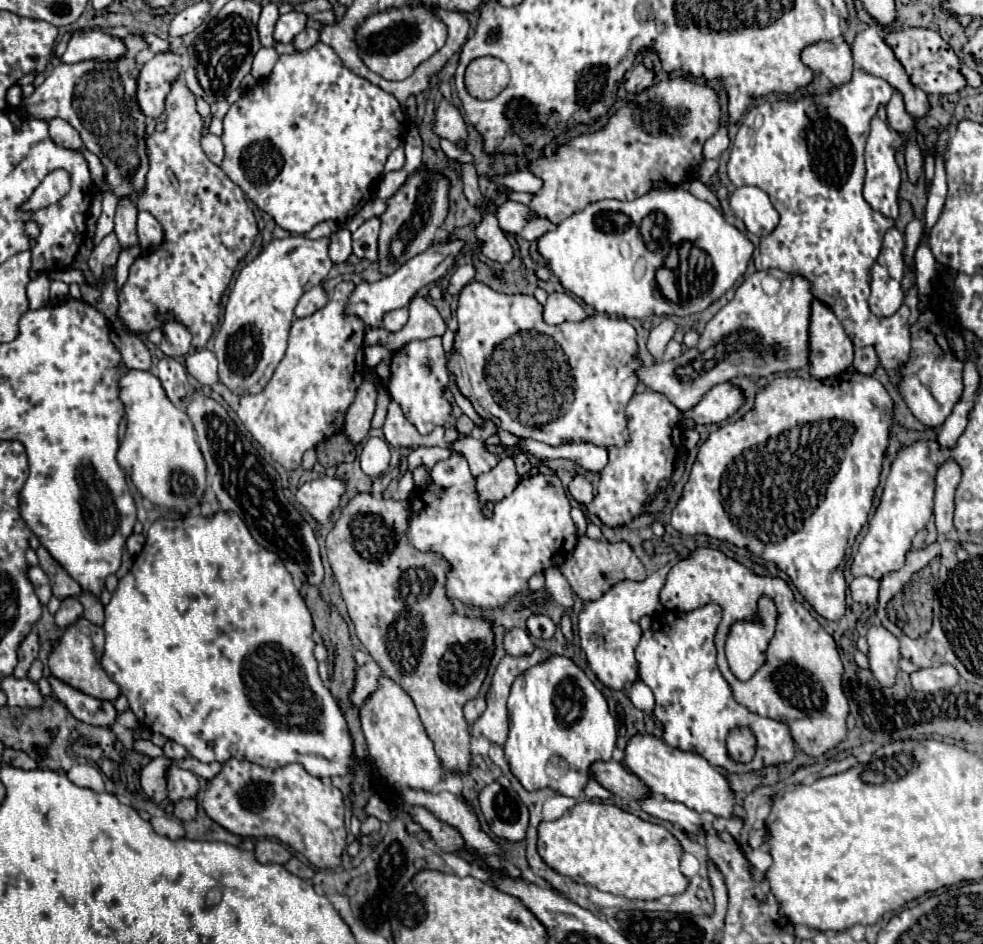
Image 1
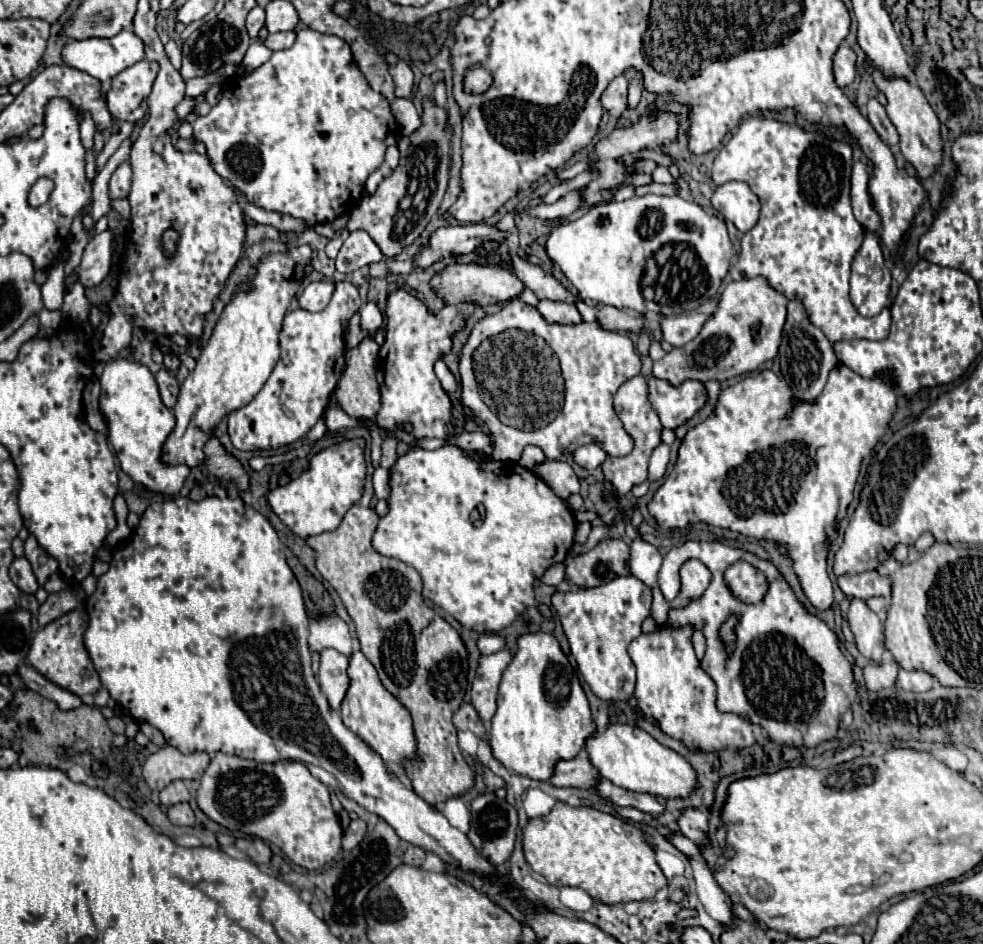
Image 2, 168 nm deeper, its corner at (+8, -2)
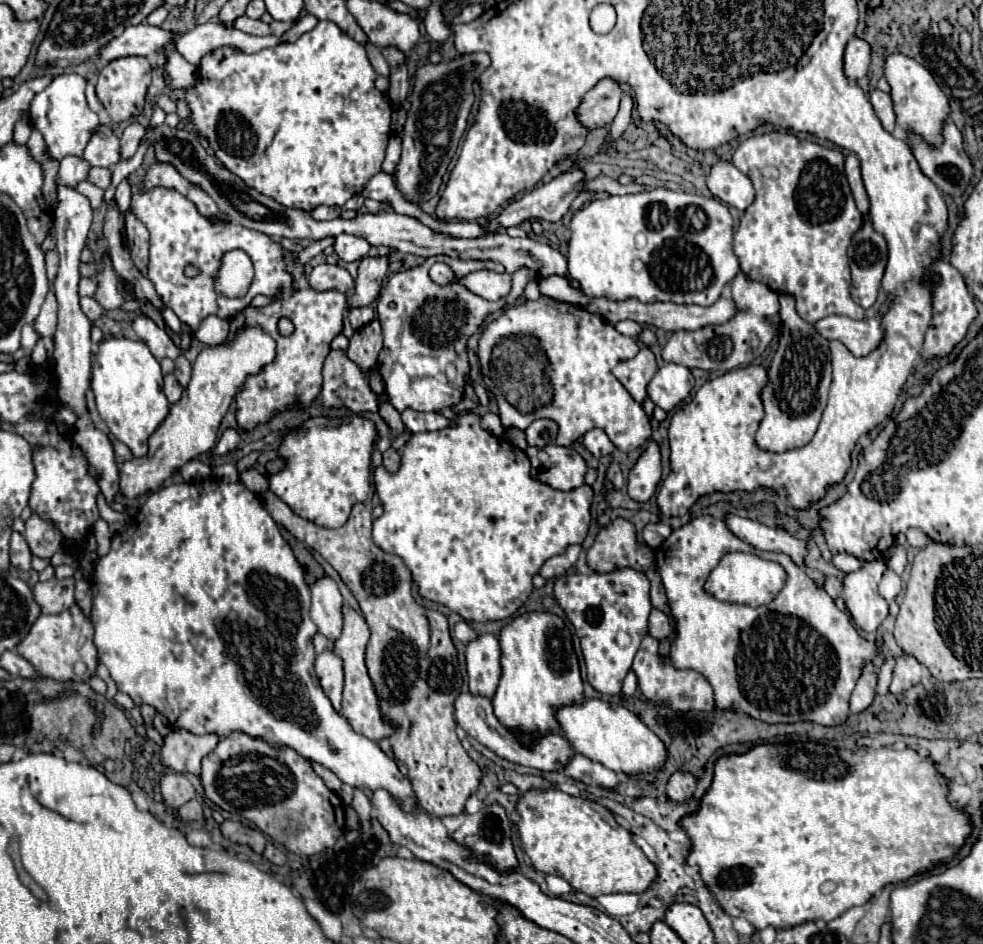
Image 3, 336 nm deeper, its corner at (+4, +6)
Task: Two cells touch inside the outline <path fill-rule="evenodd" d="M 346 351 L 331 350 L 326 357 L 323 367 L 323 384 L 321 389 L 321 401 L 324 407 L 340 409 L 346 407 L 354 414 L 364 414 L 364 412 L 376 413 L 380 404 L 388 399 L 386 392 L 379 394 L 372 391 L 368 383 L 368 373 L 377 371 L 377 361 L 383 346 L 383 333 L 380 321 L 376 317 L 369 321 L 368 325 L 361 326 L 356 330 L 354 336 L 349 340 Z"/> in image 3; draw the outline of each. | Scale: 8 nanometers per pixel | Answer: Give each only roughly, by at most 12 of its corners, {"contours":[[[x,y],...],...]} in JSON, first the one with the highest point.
{"contours":[[[378,318],[361,326],[345,351],[365,376],[383,346]],[[344,350],[324,362],[324,407],[361,415],[379,411],[386,392],[367,376]]]}

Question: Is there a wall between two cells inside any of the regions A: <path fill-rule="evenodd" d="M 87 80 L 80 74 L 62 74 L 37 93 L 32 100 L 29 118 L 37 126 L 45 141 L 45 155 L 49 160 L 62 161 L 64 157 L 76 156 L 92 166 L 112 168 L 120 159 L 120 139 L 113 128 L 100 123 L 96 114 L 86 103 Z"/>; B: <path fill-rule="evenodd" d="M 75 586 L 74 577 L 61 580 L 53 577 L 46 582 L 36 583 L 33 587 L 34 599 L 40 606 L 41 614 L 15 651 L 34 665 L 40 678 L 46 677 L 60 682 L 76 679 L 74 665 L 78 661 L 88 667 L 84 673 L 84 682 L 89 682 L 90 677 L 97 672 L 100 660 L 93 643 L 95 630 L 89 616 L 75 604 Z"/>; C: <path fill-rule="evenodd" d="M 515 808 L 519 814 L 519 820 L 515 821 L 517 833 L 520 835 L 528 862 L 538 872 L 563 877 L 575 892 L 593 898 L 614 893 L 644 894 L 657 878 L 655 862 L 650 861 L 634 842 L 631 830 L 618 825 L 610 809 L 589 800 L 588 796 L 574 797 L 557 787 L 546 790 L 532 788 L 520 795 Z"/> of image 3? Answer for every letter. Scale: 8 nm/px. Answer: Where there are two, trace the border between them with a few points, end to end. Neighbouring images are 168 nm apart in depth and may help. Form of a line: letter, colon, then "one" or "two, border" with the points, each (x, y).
A: two, border (100, 123), (87, 142), (86, 148), (83, 151), (83, 159)
B: two, border (75, 604), (56, 613), (41, 614)
C: one

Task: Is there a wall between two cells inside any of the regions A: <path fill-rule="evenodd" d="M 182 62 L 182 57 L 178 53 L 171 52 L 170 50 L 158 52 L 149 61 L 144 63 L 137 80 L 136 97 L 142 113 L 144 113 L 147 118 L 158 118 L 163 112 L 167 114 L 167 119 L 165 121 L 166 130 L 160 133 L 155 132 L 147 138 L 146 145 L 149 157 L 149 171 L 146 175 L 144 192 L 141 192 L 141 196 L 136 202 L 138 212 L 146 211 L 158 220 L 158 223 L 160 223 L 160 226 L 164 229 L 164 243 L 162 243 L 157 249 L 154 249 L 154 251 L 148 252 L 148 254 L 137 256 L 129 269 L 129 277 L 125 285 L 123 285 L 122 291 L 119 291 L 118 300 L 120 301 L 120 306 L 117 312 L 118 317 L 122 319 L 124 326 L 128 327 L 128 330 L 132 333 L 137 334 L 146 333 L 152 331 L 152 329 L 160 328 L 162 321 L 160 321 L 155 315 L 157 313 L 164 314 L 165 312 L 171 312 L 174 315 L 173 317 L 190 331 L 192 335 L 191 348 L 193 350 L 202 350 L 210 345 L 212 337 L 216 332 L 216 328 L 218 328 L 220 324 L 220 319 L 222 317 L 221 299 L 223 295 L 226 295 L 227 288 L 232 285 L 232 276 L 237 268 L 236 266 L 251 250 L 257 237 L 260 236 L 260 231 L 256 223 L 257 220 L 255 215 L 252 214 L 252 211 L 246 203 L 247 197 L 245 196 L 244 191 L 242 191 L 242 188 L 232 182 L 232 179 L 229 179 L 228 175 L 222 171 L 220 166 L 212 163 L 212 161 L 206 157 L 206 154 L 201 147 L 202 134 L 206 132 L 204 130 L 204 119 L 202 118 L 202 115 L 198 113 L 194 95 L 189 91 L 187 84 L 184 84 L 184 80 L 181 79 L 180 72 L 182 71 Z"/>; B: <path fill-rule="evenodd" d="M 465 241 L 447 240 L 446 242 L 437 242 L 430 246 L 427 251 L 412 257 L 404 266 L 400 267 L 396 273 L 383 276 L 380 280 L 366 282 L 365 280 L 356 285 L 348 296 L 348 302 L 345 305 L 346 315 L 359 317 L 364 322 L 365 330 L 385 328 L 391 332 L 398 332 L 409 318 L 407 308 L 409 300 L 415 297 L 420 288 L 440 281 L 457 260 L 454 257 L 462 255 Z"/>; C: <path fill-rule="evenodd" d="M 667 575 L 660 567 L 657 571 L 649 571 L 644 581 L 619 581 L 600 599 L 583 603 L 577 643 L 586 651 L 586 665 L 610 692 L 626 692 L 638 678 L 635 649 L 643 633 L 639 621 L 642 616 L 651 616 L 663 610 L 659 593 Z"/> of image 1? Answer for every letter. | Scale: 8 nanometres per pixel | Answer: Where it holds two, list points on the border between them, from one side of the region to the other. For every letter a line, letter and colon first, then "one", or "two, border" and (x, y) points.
A: two, border (180, 78), (171, 85), (165, 96), (165, 111)
B: two, border (406, 307), (401, 306), (390, 310), (381, 321), (383, 327)
C: one

